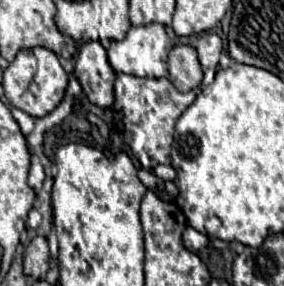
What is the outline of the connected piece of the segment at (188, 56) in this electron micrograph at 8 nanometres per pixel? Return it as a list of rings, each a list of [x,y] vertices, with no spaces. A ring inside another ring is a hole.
[[[174,45],[168,55],[168,79],[182,93],[196,89],[202,81],[202,67],[196,49],[190,45]]]

